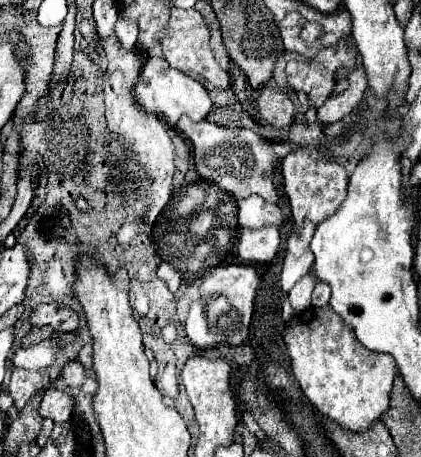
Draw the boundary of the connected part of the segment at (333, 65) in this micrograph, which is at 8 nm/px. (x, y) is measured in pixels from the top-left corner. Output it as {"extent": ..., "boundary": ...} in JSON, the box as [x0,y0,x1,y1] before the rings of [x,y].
{"extent":[286,40,356,108],"boundary":[[[344,40],[332,48],[322,48],[312,60],[290,60],[286,64],[288,84],[294,90],[304,91],[320,108],[335,86],[335,72],[338,68],[354,70],[356,56],[350,54]]]}

